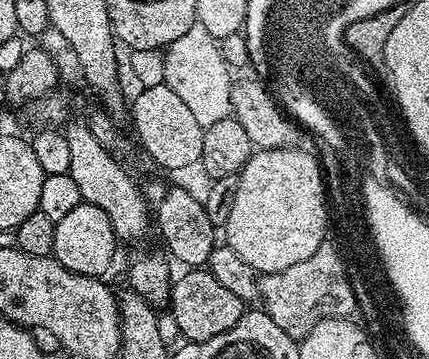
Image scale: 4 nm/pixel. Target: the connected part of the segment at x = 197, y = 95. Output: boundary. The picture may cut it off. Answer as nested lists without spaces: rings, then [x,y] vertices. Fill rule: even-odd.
[[[194,23],[187,33],[169,44],[163,53],[164,83],[183,99],[200,125],[209,127],[230,117],[233,78],[230,69],[222,60],[218,41],[204,29],[202,23]]]

